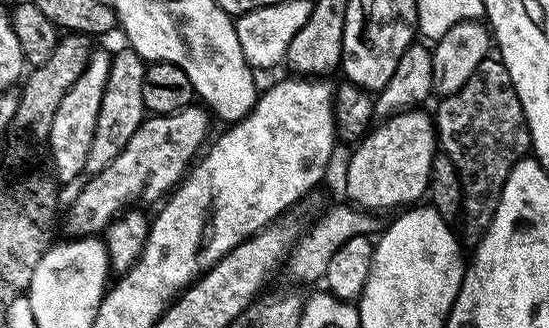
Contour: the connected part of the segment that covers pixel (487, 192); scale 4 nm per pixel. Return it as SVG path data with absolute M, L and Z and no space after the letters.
M497 57L483 60L454 95L446 95L440 102L435 114L437 142L458 171L461 182L459 219L465 222L464 242L473 245L491 225L511 169L526 158L530 150L529 125L525 122L523 105L515 93L511 73L507 73Z

